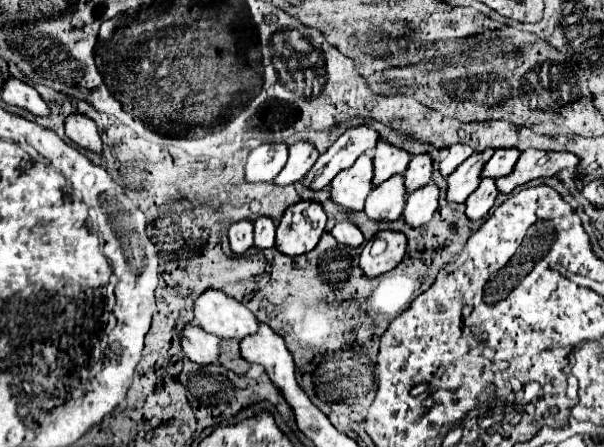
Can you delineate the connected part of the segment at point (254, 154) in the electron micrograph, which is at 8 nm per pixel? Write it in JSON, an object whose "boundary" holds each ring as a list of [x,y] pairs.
{"boundary":[[[282,143],[258,145],[250,151],[250,157],[244,167],[244,179],[248,183],[266,183],[272,181],[288,159],[288,147]]]}

